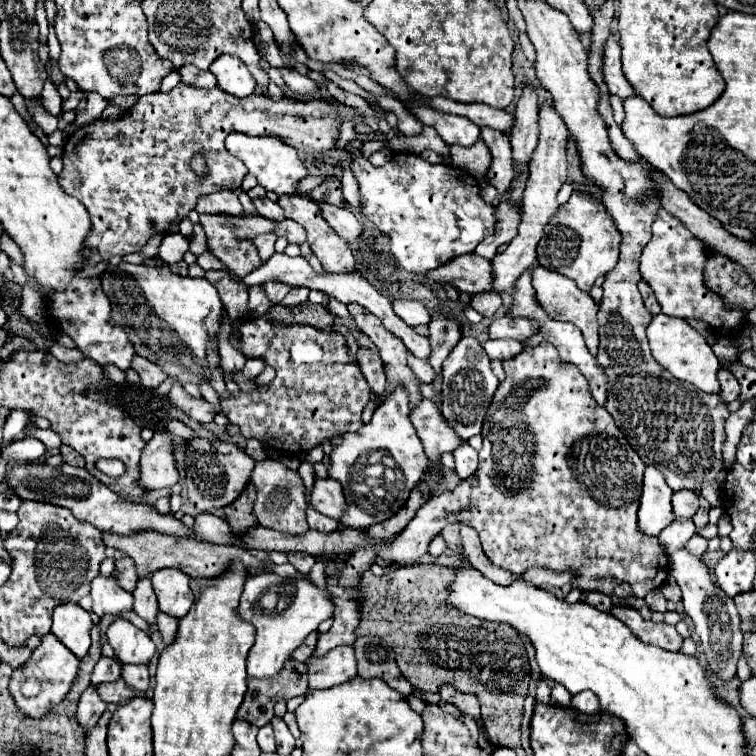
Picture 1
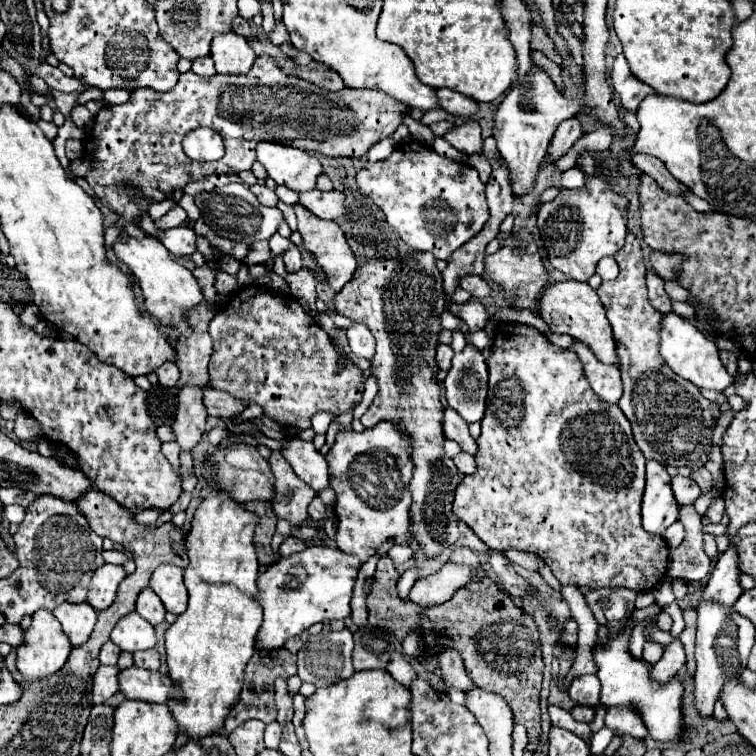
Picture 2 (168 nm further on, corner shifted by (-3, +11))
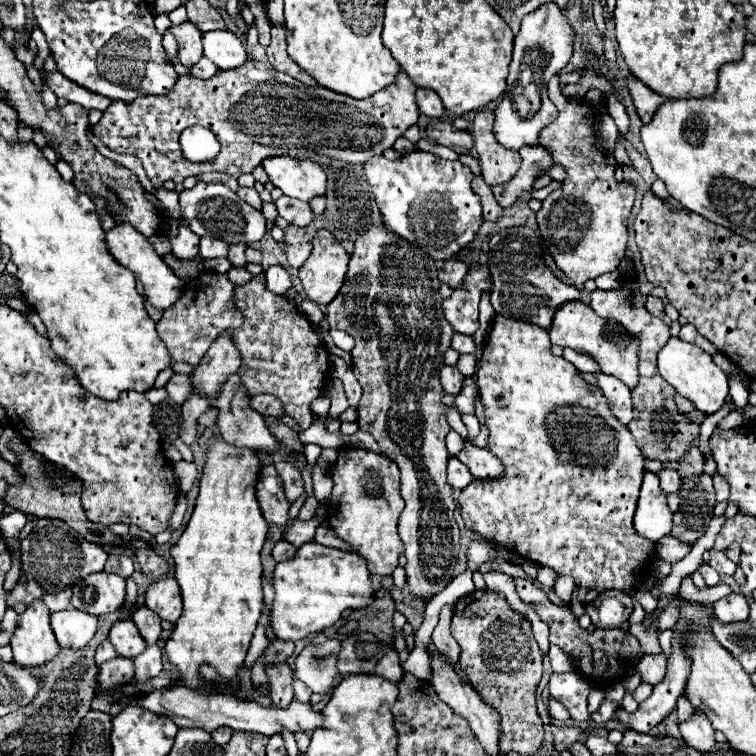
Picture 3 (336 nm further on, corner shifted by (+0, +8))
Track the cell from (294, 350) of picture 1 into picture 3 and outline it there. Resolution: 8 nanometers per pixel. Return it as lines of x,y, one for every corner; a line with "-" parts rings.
261,272
251,282
235,288
237,308
243,312
243,326
233,330
235,346
241,352
243,364
239,376
247,386
249,396
275,394
285,408
285,414
295,418
305,430
311,426
311,402
323,394
329,384
329,356
321,346
309,320
285,296
273,294
265,286

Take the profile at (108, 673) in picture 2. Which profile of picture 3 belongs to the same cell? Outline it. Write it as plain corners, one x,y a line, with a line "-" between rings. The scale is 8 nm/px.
117,656
117,658
99,666
99,684
103,688
111,688
111,686
117,686
117,684
127,684
127,682
133,680
133,676
135,676
135,668
133,668
131,658

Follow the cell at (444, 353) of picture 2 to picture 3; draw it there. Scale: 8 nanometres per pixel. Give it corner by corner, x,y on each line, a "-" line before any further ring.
447,366
441,370
441,384
449,396
457,396
457,392
461,392
463,380
465,380
465,376
455,366
451,366
451,368

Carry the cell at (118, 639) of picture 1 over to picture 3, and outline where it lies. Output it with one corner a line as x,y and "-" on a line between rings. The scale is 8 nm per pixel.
131,618
113,624
113,628
109,632
109,640
115,646
115,650
125,658
135,658
147,648
145,640
141,638
141,634

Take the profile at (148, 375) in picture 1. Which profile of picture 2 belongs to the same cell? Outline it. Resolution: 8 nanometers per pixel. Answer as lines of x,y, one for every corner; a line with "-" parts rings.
166,361
164,365
160,365
160,369
156,369
156,375
158,375
158,379
160,379
162,385
174,387
176,381
178,381
178,377
180,377
178,365
174,361

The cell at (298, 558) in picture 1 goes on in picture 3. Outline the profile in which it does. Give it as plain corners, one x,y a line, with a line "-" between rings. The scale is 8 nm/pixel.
285,540
277,542
275,548
273,548
273,558
275,558
275,562
285,562
285,560
293,558
293,554
295,554
295,546
289,544
289,542
285,542

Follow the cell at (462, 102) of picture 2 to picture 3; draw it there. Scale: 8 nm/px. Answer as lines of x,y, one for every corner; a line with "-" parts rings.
417,88
417,106
419,110
425,114
425,116
431,116
431,118
437,118
445,112
443,104
441,104
441,98
433,92
433,90
427,90
427,88

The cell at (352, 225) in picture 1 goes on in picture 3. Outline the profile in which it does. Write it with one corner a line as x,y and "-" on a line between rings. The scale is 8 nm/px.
281,196
277,202
277,212
281,218
285,218
289,224
295,224
295,226
307,226
311,220
313,220
313,212
311,212
311,206
307,202
301,202
301,200
293,200
289,196

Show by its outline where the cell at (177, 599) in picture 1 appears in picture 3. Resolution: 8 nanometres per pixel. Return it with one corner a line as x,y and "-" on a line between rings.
159,578
159,580
151,582
145,592
145,606
149,610
153,610
161,620
175,624
183,610
177,580
175,578

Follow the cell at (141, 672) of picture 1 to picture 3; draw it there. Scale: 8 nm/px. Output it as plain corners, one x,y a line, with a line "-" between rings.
157,644
147,646
137,658
135,658
135,678
137,680
147,680
157,676
163,670
161,662
161,650

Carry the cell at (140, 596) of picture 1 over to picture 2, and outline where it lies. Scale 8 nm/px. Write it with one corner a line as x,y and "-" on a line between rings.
144,587
138,595
138,601
136,601
136,613
140,613
148,623
152,625
158,625
164,621
164,605
162,601
156,597
156,593
152,591
152,587

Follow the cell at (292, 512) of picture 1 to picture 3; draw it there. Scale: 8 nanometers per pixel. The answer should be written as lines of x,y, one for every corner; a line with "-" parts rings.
277,462
275,468
279,472
279,478
283,480
283,490
285,490
287,500
289,502
295,502
303,494
301,472
293,464
289,464
289,462

